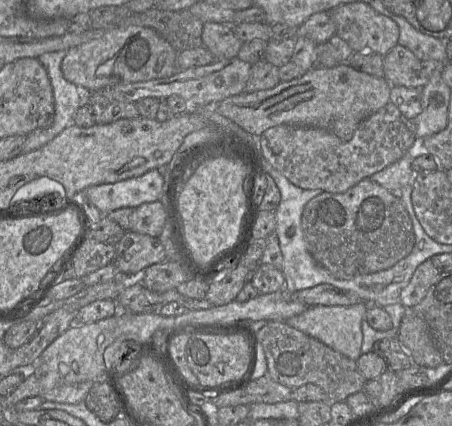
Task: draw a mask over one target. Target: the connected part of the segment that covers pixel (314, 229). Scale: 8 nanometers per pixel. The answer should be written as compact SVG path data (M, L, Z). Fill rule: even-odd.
M370 178L344 193L322 193L311 199L303 210L302 229L309 251L317 263L341 280L387 270L407 257L416 244L412 220L400 198Z

